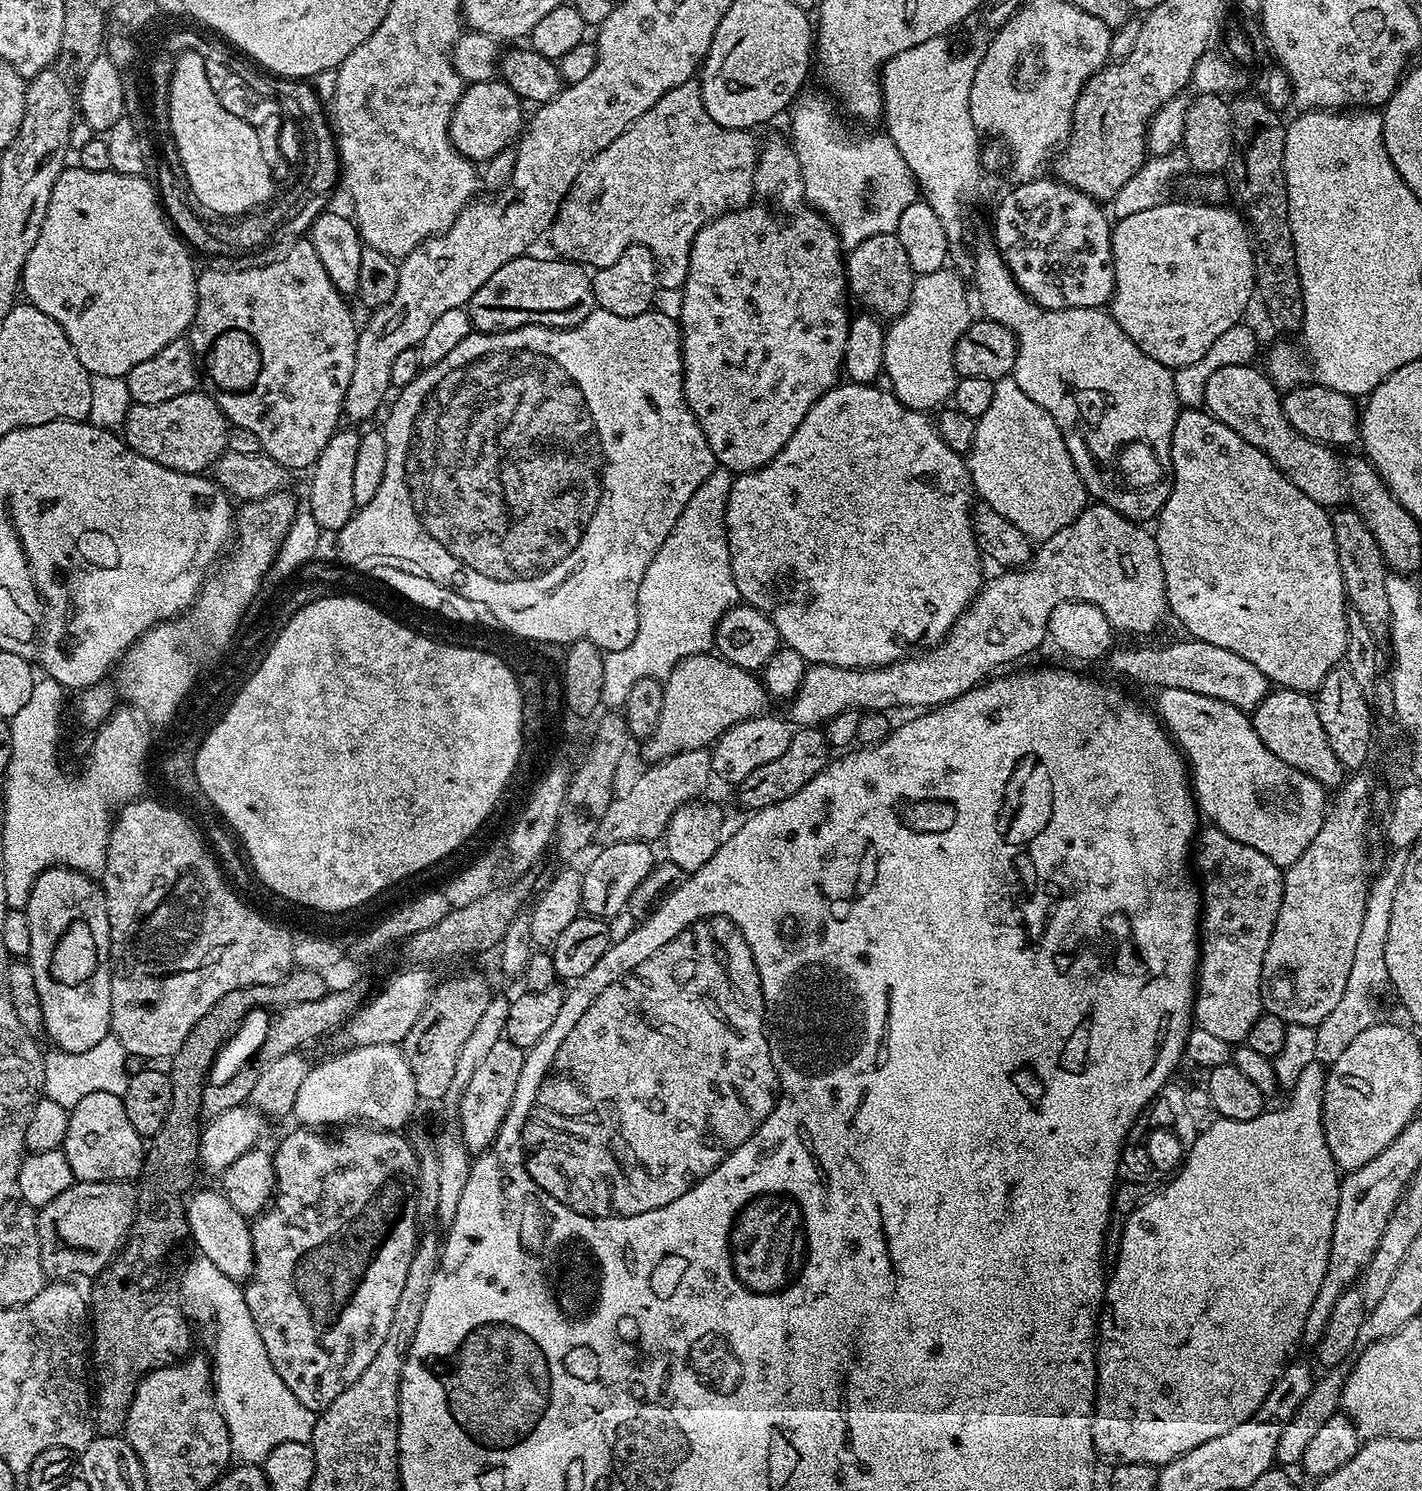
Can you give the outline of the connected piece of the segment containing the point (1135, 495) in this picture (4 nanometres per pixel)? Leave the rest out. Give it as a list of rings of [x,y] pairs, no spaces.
[[[995,246],[980,248],[978,250],[975,249],[974,257],[973,277],[974,282],[976,282],[976,296],[980,299],[981,310],[984,311],[981,313],[983,313],[987,319],[998,322],[1002,326],[1009,328],[1016,339],[1018,354],[1014,362],[1014,370],[1012,371],[1011,379],[1018,382],[1018,390],[1022,390],[1022,394],[1026,394],[1026,398],[1030,398],[1030,402],[1042,406],[1042,410],[1046,410],[1050,414],[1050,418],[1054,418],[1054,422],[1060,431],[1060,436],[1066,442],[1066,450],[1074,462],[1074,470],[1080,475],[1080,481],[1084,483],[1084,489],[1088,491],[1089,497],[1091,497],[1093,501],[1118,510],[1122,515],[1131,520],[1137,522],[1155,521],[1172,489],[1172,435],[1174,434],[1174,422],[1178,419],[1182,411],[1182,405],[1178,398],[1178,390],[1176,389],[1175,371],[1166,366],[1162,366],[1162,362],[1154,362],[1154,358],[1150,358],[1146,355],[1140,347],[1125,334],[1122,330],[1122,326],[1118,326],[1118,322],[1112,316],[1111,311],[1105,310],[1103,307],[1070,308],[1064,311],[1048,311],[1042,307],[1042,305],[1036,304],[1035,301],[1019,288],[1018,282],[1013,278],[1010,270],[1007,268],[1006,262],[1000,256],[1000,252]]]

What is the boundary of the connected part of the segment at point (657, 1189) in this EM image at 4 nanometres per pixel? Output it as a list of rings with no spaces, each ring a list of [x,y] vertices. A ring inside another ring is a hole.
[[[707,916],[704,920],[695,920],[686,930],[682,930],[666,946],[656,952],[650,952],[646,962],[637,966],[630,975],[622,980],[614,981],[594,1002],[590,1002],[590,1010],[578,1018],[574,1030],[566,1034],[562,1046],[558,1046],[558,1054],[554,1065],[557,1073],[573,1080],[587,1097],[601,1100],[608,1104],[612,1116],[620,1120],[618,1126],[622,1130],[624,1142],[629,1146],[628,1152],[640,1169],[636,1172],[636,1184],[645,1188],[650,1195],[658,1198],[663,1204],[674,1202],[686,1190],[690,1190],[704,1176],[709,1176],[716,1167],[728,1157],[742,1142],[746,1142],[762,1126],[762,1122],[774,1110],[778,1099],[778,1081],[774,1062],[770,1058],[768,1033],[766,1031],[766,1013],[764,997],[758,994],[760,982],[758,966],[748,951],[748,943],[742,930],[735,922],[725,916]]]

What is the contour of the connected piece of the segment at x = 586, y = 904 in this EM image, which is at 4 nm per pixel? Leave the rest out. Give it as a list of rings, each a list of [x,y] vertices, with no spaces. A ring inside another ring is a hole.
[[[635,840],[634,842],[618,842],[617,844],[606,844],[599,849],[600,853],[593,858],[582,872],[582,900],[580,902],[581,909],[587,915],[607,918],[625,911],[628,906],[630,894],[634,894],[634,890],[638,890],[638,882],[642,882],[642,878],[646,878],[646,874],[650,874],[650,870],[658,863],[658,856],[652,853],[653,845],[643,840]]]

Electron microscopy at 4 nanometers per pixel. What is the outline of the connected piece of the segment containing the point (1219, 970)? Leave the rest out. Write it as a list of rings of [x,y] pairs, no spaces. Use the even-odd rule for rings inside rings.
[[[1208,826],[1205,832],[1203,829],[1199,833],[1194,852],[1194,864],[1202,881],[1200,967],[1194,1020],[1202,1030],[1236,1046],[1247,1041],[1250,1026],[1254,1026],[1254,1022],[1258,1022],[1264,1012],[1262,962],[1266,958],[1266,946],[1270,946],[1270,934],[1274,934],[1274,922],[1278,922],[1278,910],[1282,910],[1284,872],[1274,862],[1270,862],[1266,854],[1254,850],[1254,846],[1242,846],[1242,842],[1234,842],[1234,838],[1215,826]]]

